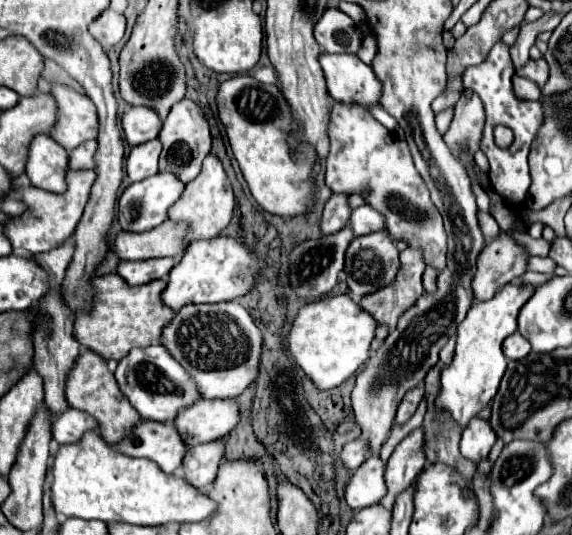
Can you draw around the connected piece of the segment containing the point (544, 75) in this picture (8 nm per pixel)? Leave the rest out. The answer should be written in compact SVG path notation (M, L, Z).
M539 59L539 61L529 61L525 67L521 67L521 71L517 71L519 77L525 77L525 79L531 79L535 81L539 87L545 85L545 81L549 79L549 65L545 59Z

